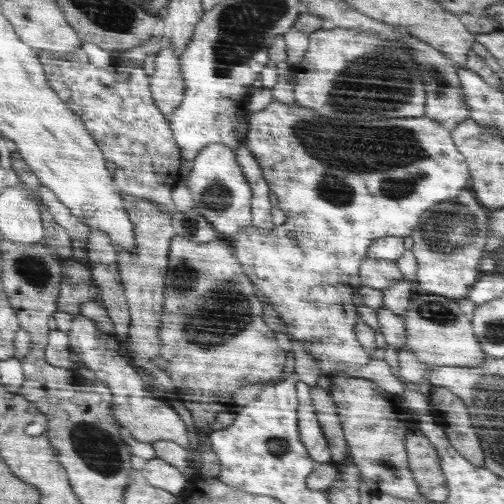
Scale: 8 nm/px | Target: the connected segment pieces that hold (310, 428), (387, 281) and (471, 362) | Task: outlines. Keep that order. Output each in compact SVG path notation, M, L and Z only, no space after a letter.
M297 382L297 398L302 398L302 442L315 462L322 465L332 463L332 448L322 430L313 404L312 388L305 382Z
M367 256L360 266L359 277L361 286L383 291L385 288L399 283L399 280L404 278L404 274L400 272L393 260L374 259Z
M415 294L410 308L405 310L402 317L406 330L406 345L403 350L412 351L418 361L426 365L476 367L484 365L489 358L477 338L470 316L466 316L458 308L457 299L439 294Z

